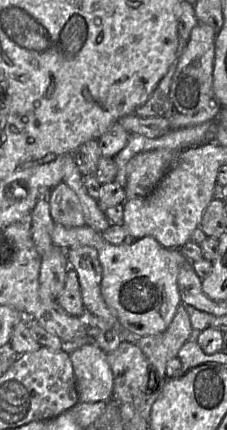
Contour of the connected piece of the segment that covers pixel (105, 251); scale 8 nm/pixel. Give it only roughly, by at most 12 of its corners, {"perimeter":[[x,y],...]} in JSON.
{"perimeter":[[54,223],[64,251],[91,246],[102,297],[133,336],[168,328],[182,303],[172,249],[112,245]]}

